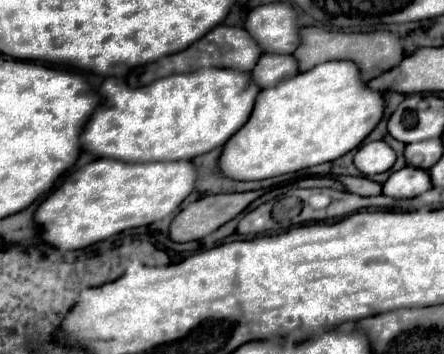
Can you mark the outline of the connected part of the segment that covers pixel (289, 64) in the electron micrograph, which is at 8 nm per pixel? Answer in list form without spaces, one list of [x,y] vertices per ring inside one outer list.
[[[276,54],[260,56],[256,66],[250,70],[250,76],[254,76],[254,82],[260,88],[270,88],[276,82],[290,78],[294,74],[298,74],[294,56],[276,56]]]

